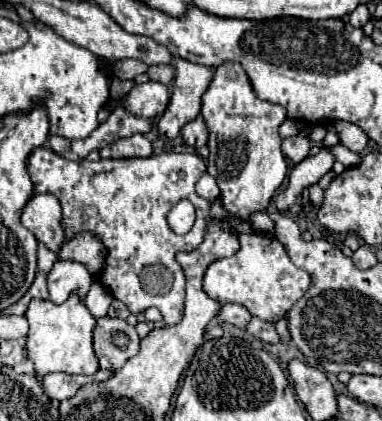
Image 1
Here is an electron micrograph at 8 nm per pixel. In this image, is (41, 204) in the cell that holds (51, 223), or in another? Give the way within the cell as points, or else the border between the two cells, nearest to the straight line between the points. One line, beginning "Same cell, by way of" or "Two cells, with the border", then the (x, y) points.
Same cell, by way of (47, 214)

